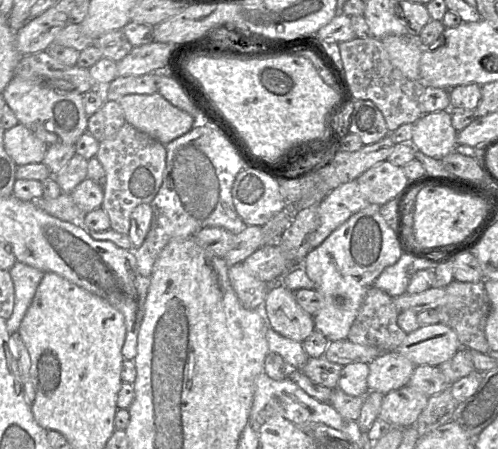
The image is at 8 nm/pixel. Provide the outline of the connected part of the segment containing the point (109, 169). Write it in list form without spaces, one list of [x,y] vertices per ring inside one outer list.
[[[127,122],[112,138],[99,143],[96,157],[106,173],[102,208],[110,218],[110,228],[119,233],[128,234],[132,211],[140,204],[150,204],[163,183],[166,148],[158,140],[137,130]]]

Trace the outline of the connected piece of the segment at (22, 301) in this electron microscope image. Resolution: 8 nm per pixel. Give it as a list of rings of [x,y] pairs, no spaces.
[[[16,260],[9,273],[14,284],[15,304],[11,317],[6,320],[6,328],[13,334],[18,332],[44,272]]]

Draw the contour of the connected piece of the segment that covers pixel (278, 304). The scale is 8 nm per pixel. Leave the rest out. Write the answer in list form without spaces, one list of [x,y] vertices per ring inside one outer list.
[[[278,283],[270,285],[264,301],[268,326],[286,338],[304,342],[315,330],[313,316],[297,303],[295,291]]]

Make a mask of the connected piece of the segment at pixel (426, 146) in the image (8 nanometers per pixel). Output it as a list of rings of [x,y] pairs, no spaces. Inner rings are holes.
[[[450,110],[423,114],[413,124],[412,145],[426,156],[442,160],[457,148]]]

